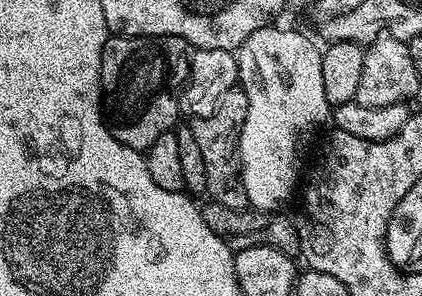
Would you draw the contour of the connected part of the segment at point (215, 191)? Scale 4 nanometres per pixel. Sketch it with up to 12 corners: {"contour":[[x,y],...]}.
{"contour":[[225,91],[191,127],[207,169],[207,196],[249,208],[241,177],[247,94]]}

